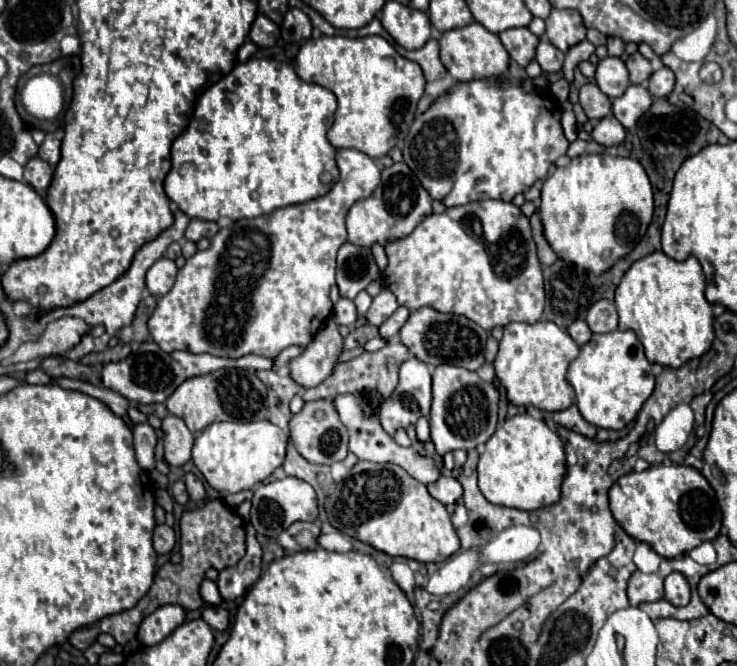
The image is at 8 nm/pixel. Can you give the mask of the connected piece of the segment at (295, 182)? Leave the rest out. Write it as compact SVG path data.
M251 58L243 64L237 64L223 80L219 80L215 86L207 88L205 94L201 94L201 98L197 100L193 118L187 126L187 130L173 142L171 148L171 156L173 156L173 166L171 172L165 178L165 192L167 196L189 216L189 218L199 218L199 220L219 220L221 216L227 216L231 220L241 220L241 218L257 218L263 214L271 214L277 208L283 206L291 206L291 204L303 204L315 198L325 196L331 186L337 182L339 178L339 168L335 164L335 152L337 148L329 144L327 140L327 130L333 124L333 114L337 108L337 98L331 90L319 86L319 84L311 84L311 82L303 82L297 72L293 70L293 66L285 64L285 62L277 62L277 60L267 60L267 58Z

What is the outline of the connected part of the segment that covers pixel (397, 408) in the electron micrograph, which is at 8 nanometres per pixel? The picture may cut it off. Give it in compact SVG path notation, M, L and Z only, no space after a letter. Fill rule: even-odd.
M409 356L401 368L399 368L399 384L389 400L383 400L379 404L379 416L377 420L385 428L387 434L395 434L397 428L407 428L409 424L415 424L421 416L429 416L431 406L431 370L425 366L419 358Z

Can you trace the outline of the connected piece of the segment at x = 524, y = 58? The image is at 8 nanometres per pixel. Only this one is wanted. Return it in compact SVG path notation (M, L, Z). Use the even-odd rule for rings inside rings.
M511 28L503 32L503 46L519 66L527 66L535 58L537 42L539 38L531 34L529 28Z

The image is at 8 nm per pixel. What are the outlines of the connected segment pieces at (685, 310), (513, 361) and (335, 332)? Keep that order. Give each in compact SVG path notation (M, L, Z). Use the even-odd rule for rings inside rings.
M651 252L631 264L631 268L623 274L617 290L615 290L615 308L619 314L619 330L633 330L639 342L645 348L645 356L649 362L657 362L661 366L679 368L691 358L699 358L705 354L713 342L713 312L711 304L705 300L705 276L701 264L695 256L679 262L669 258L665 252Z
M509 322L505 326L503 338L499 342L499 352L495 356L497 380L507 388L507 400L515 406L533 404L539 410L557 412L565 410L575 402L575 390L567 382L567 366L579 354L577 342L567 330L553 322Z
M328 318L325 326L313 336L309 346L289 362L291 378L305 386L319 386L335 368L339 354L343 352L343 336L339 334L339 326Z

